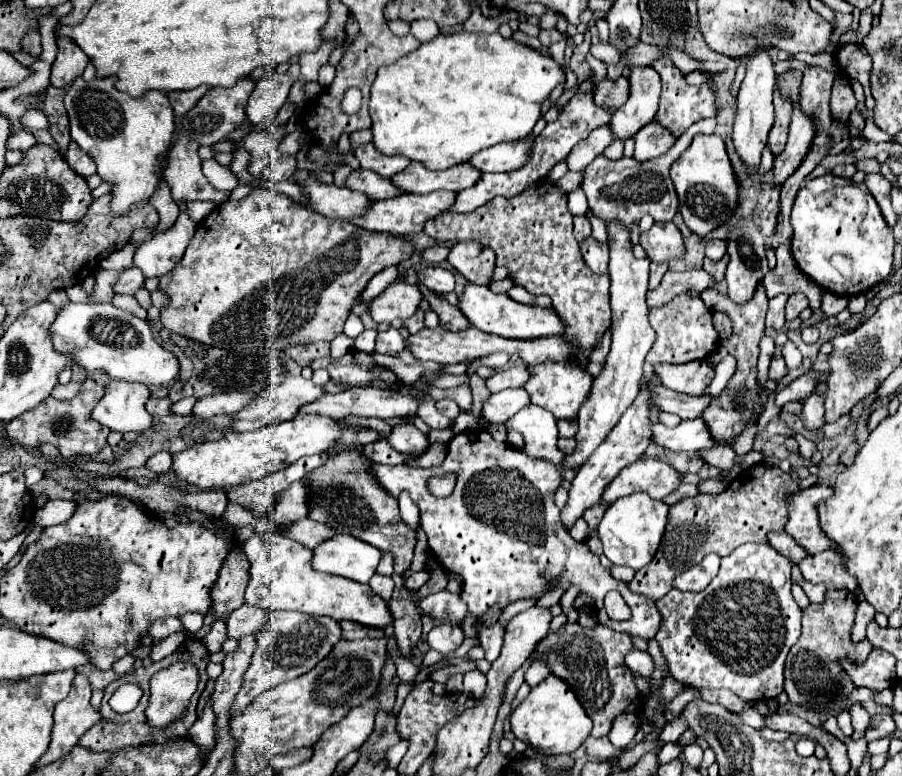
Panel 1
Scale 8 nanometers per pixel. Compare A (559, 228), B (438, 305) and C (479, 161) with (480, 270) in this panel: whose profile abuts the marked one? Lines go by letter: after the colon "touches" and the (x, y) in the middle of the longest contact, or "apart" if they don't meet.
A: touches (482, 245)
B: apart
C: apart

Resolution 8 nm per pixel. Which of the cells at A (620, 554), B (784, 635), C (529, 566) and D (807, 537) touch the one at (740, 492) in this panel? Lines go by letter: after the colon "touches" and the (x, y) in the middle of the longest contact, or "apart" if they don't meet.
A: touches (659, 543)
B: touches (744, 544)
C: touches (639, 593)
D: touches (786, 502)

